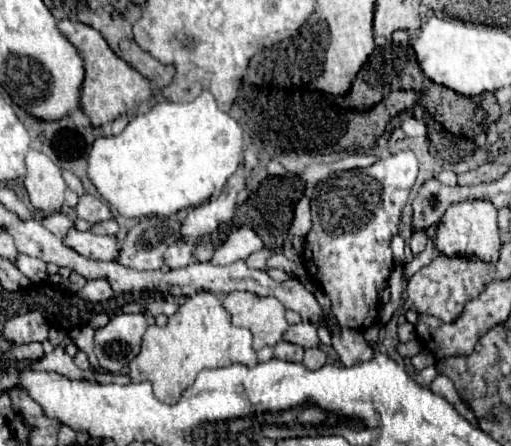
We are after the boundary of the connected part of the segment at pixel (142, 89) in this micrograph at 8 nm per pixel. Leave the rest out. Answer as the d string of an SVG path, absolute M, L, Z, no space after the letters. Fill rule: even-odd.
M61 20L57 22L59 32L75 44L79 54L83 56L85 62L85 80L81 88L81 98L79 98L79 108L83 114L91 120L95 126L103 126L107 122L113 122L119 116L125 116L125 112L133 112L141 104L149 102L151 98L151 88L149 80L143 78L137 70L133 70L127 62L123 62L105 42L105 38L93 30L87 24L81 22L71 22L71 20Z

